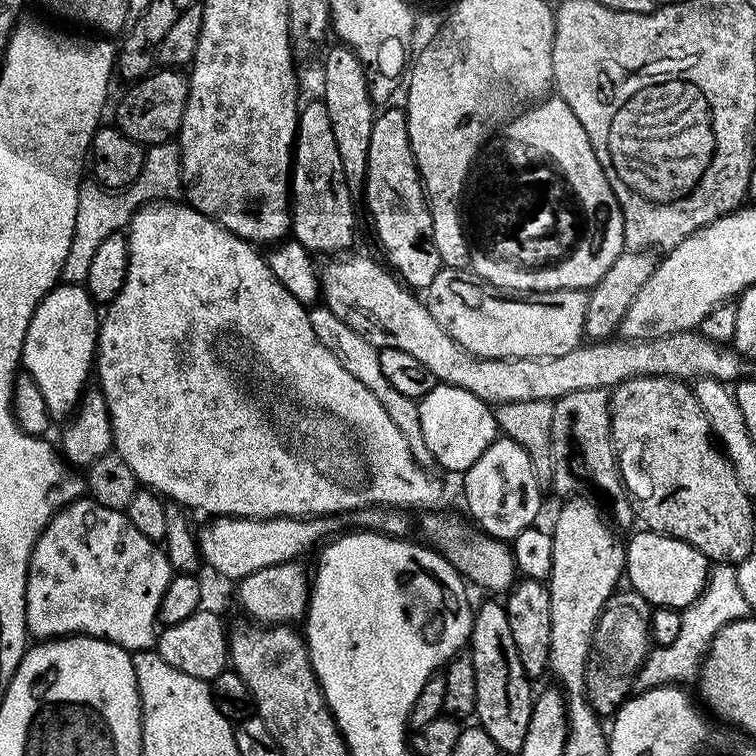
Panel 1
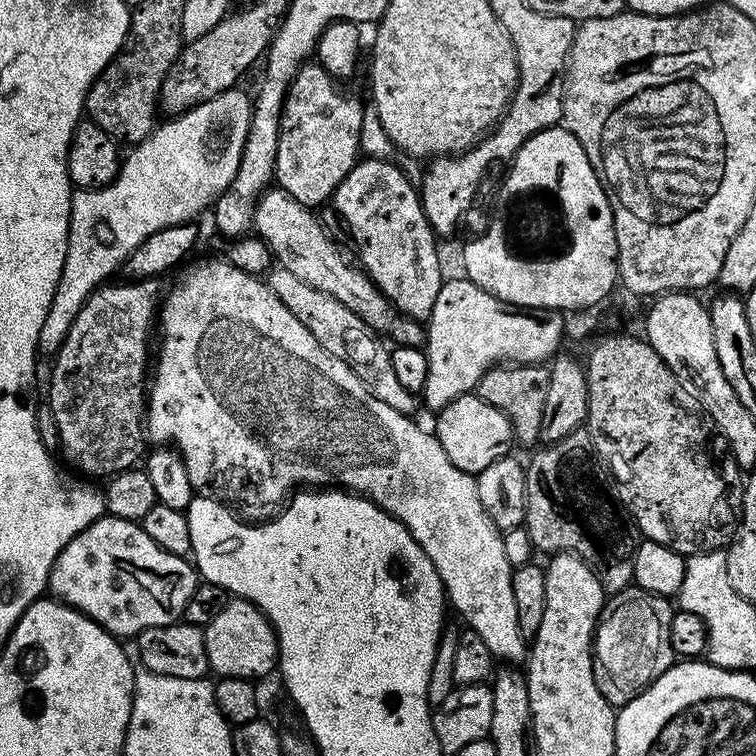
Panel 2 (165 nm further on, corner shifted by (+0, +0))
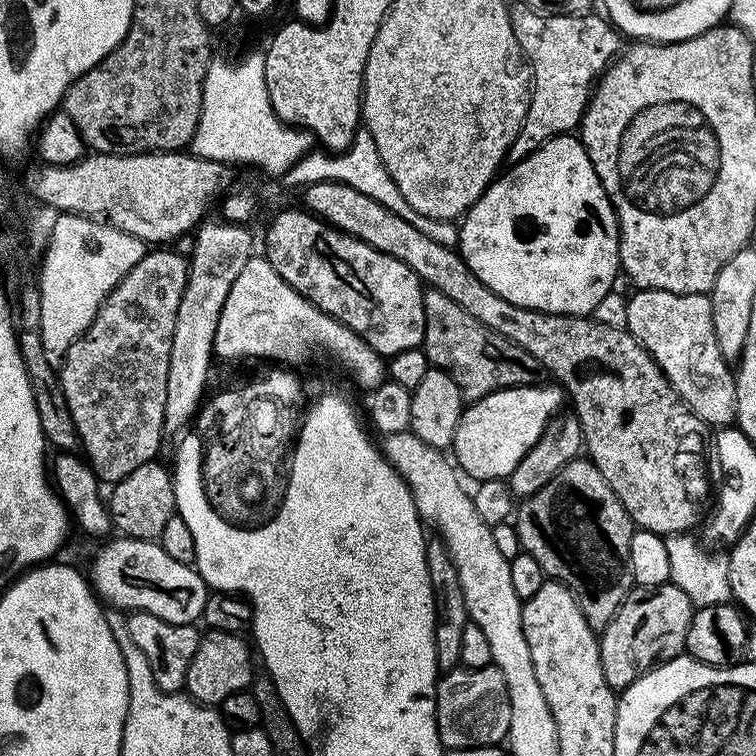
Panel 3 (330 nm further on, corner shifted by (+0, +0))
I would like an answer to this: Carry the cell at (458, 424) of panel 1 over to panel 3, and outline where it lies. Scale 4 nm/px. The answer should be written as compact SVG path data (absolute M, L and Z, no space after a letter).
M544 382L539 386L526 388L503 388L486 398L471 401L460 414L460 421L450 449L455 467L465 477L473 476L473 481L476 482L507 478L514 470L514 466L518 466L518 462L522 462L522 458L526 458L526 454L536 445L538 438L542 438L546 426L552 421L552 417L563 409L560 408L563 404L565 407L564 389L552 382Z

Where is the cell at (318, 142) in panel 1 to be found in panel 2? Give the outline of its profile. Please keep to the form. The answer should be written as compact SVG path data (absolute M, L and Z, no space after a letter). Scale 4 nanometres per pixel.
M319 62L303 64L290 86L290 90L284 99L284 110L280 119L280 137L278 138L278 150L276 151L276 175L275 183L290 198L302 202L307 208L313 210L327 205L332 199L334 190L350 174L350 170L361 155L360 131L364 104L356 96L348 92L339 92L337 81L323 68Z

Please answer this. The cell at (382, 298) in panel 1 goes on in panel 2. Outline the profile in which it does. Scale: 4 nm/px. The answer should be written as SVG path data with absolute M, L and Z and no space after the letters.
M272 186L256 204L254 232L267 242L268 251L272 253L279 267L290 270L290 274L302 278L302 282L310 282L314 290L322 290L322 294L338 298L342 306L354 310L354 314L358 314L358 318L362 318L362 322L366 322L366 326L373 332L387 338L393 345L421 347L426 339L421 321L402 315L382 295L378 285L363 268L355 263L348 264L347 258L340 253L339 246L328 237L327 230L316 221L316 215L313 209L290 198L290 194L286 194L278 186Z

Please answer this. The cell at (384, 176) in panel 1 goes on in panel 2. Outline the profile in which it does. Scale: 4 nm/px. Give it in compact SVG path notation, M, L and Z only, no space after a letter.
M357 159L350 174L346 174L338 190L334 190L332 199L326 205L326 211L336 220L344 220L344 228L352 239L352 248L356 251L355 259L359 267L378 285L382 295L402 315L424 322L434 310L434 301L438 299L438 290L442 283L440 252L436 249L438 237L426 218L417 185L411 184L407 174L394 163L396 162L391 159Z

